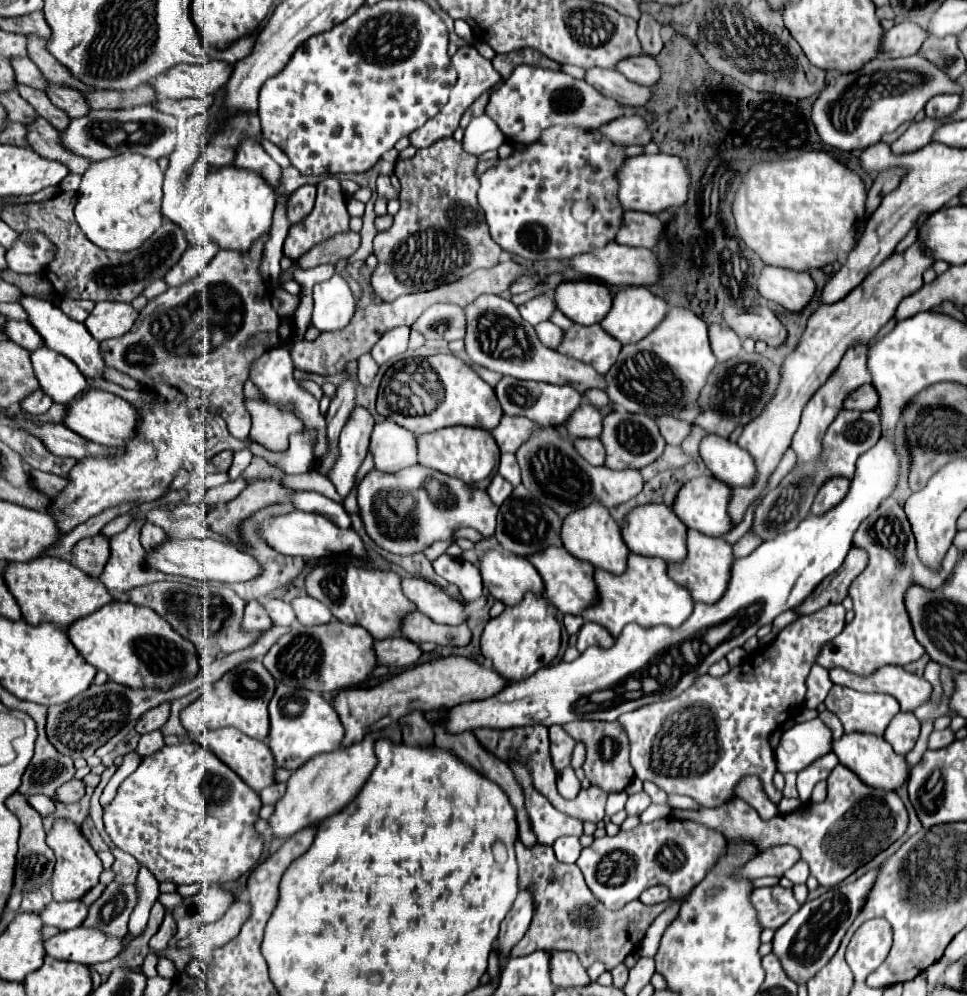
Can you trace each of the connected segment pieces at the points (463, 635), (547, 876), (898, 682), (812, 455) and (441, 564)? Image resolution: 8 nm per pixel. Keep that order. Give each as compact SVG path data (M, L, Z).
M421 612L409 614L403 620L403 630L401 634L417 644L421 642L433 642L433 644L441 644L441 646L467 646L471 642L471 630L463 624L463 626L443 626L433 622L431 618L427 618Z
M515 844L515 852L519 862L519 882L531 882L535 914L527 934L513 948L511 956L525 956L535 950L553 950L553 948L571 950L579 956L579 962L585 968L599 960L605 964L605 970L611 972L617 964L625 960L627 954L639 948L651 922L669 906L669 902L645 906L639 900L633 900L625 904L621 910L611 912L591 894L579 866L559 862L555 858L553 848L545 846L525 848L523 844Z
M883 666L871 676L863 678L847 670L833 668L829 678L837 686L847 686L859 692L879 692L893 696L903 712L915 712L931 696L931 684L925 678L919 678L911 672L905 672L899 666Z
M855 344L855 346L851 346L851 348L845 352L845 356L843 356L841 364L837 366L837 370L829 376L827 384L821 386L821 388L817 390L817 394L807 402L807 406L805 406L805 410L803 410L803 416L801 416L799 430L795 432L793 442L791 442L791 448L797 452L797 460L799 460L799 462L817 460L817 456L819 456L819 452L821 452L821 438L823 438L823 434L825 434L825 430L827 430L827 424L831 424L833 418L835 418L835 414L837 414L839 410L843 410L843 398L845 398L851 390L855 390L855 388L859 388L859 386L871 382L871 374L869 374L869 370L867 370L867 350L869 350L869 348L867 348L865 344Z
M443 554L433 562L433 568L439 576L443 576L447 582L455 584L461 590L465 602L473 602L483 594L479 568L473 566L471 562Z

